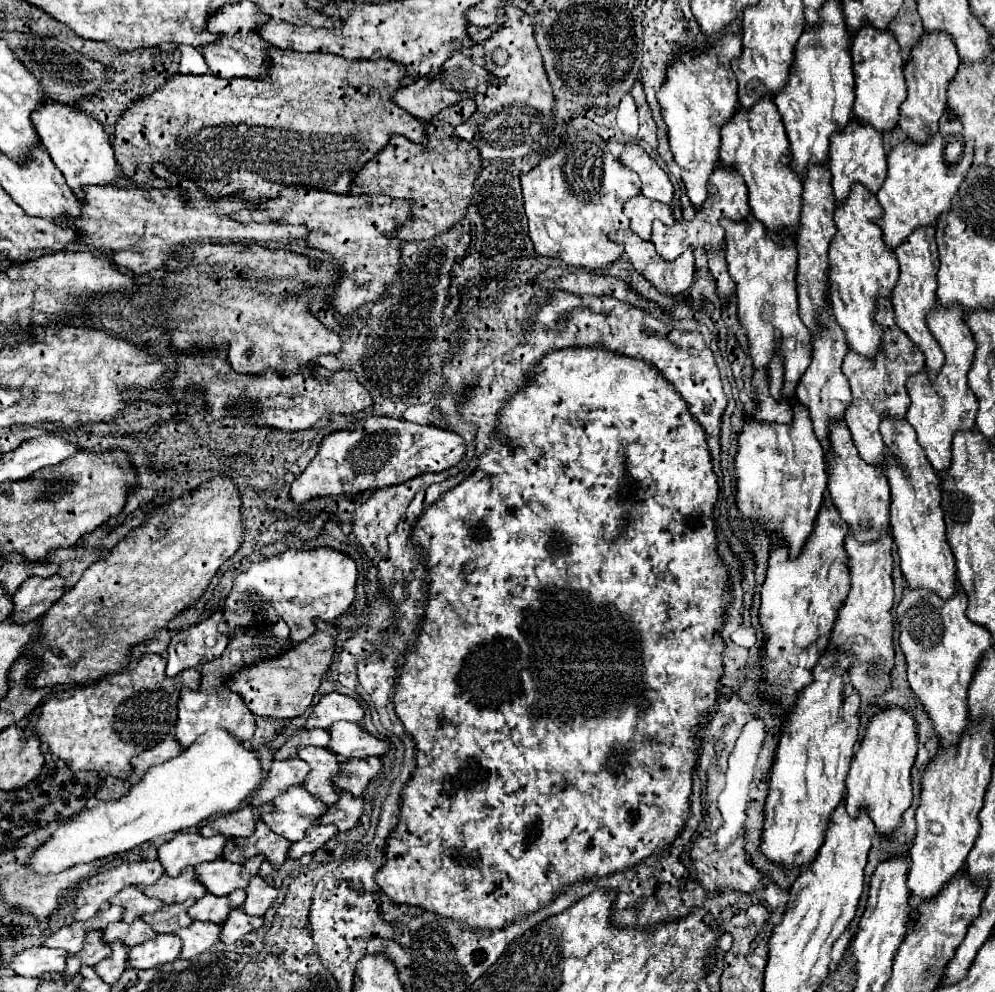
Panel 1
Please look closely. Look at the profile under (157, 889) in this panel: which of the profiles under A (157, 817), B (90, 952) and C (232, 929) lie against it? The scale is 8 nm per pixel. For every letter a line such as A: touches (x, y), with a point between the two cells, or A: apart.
A: apart
B: apart
C: apart

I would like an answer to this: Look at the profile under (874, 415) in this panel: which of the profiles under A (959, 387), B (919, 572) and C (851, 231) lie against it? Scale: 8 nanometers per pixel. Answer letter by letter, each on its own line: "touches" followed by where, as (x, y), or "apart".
A: touches (908, 393)
B: touches (883, 438)
C: touches (882, 332)

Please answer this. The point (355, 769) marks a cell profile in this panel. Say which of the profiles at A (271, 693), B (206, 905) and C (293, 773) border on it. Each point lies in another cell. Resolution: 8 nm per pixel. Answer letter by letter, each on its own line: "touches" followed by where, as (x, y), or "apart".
A: apart
B: apart
C: apart

